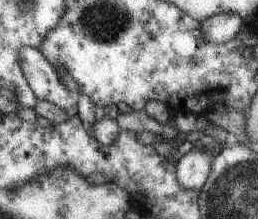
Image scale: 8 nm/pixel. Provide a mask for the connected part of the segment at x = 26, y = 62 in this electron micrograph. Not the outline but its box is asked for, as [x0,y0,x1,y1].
[18,47,78,116]

